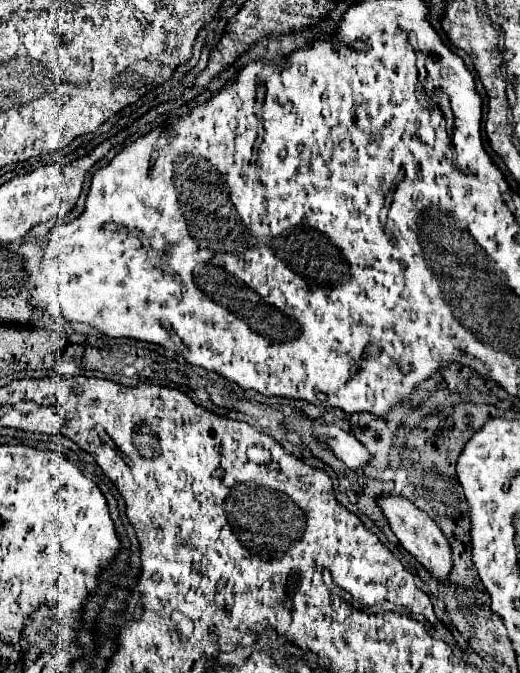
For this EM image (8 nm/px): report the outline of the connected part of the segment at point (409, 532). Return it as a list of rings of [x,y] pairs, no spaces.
[[[383,494],[379,498],[379,506],[385,514],[385,518],[389,520],[391,524],[391,530],[393,534],[399,538],[401,546],[421,564],[425,566],[439,582],[447,582],[449,580],[449,574],[453,570],[453,554],[451,554],[451,544],[447,542],[445,534],[441,532],[441,528],[419,508],[415,508],[407,498],[403,496],[397,496],[397,494]]]

